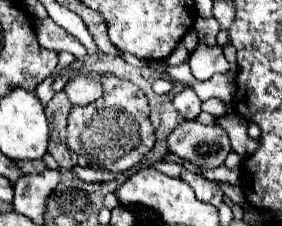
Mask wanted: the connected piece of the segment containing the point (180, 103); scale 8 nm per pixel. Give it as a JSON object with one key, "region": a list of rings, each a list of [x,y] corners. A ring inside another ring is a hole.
{"region":[[[183,91],[173,97],[173,105],[183,119],[195,119],[201,113],[201,99],[193,91]]]}

